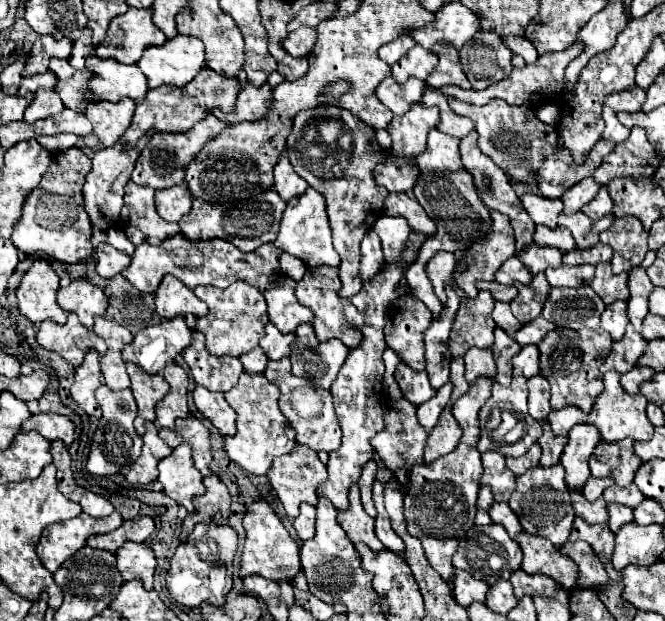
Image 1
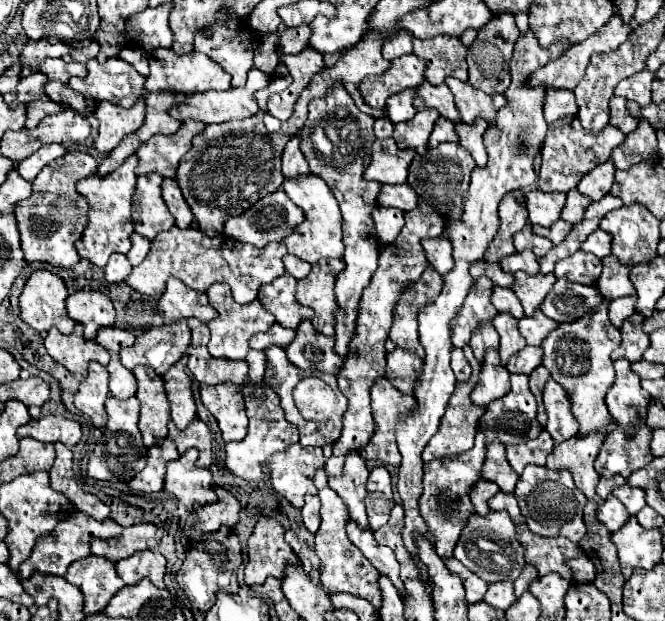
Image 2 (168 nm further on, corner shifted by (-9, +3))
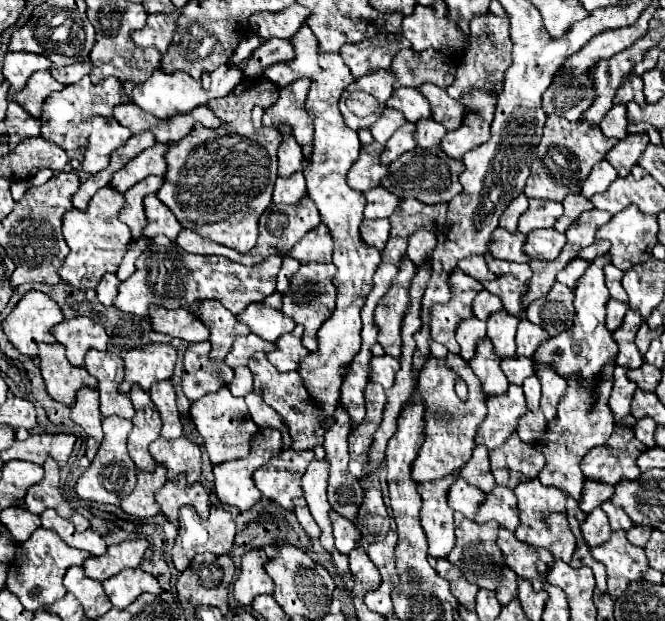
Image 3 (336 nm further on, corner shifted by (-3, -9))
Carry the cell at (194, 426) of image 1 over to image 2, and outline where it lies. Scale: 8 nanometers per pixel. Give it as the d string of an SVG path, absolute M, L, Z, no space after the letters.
M192 420L184 430L178 430L172 422L168 424L168 438L176 442L178 452L184 454L188 448L196 448L200 452L196 464L200 468L210 468L212 464L212 432L202 420Z

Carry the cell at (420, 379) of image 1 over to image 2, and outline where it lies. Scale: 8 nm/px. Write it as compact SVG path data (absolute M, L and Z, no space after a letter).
M394 348L386 354L386 372L384 376L400 390L412 394L412 384L416 384L416 372L420 372L422 358L410 350Z

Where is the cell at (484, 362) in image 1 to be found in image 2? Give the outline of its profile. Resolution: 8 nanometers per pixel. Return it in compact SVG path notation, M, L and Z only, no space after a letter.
M482 322L482 324L472 332L472 338L470 338L468 344L470 344L470 348L472 348L476 360L482 362L484 352L486 352L488 348L496 348L496 344L498 344L496 330L492 328L490 322Z

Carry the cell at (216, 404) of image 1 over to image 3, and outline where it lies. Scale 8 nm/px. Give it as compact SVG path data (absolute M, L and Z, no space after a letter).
M220 388L214 394L206 394L200 400L192 402L190 406L192 420L198 428L198 432L204 438L206 452L212 460L212 464L244 458L250 450L250 436L258 432L258 426L252 422L248 414L248 406L244 404L244 398L234 398L228 388Z

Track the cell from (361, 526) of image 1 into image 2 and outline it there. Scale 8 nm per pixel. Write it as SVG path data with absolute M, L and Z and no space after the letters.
M348 452L342 476L328 476L330 488L346 502L350 518L356 520L362 528L368 528L366 508L364 508L366 480L368 480L366 462L360 460L356 452Z

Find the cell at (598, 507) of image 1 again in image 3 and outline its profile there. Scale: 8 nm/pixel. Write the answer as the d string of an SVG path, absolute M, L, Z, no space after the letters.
M614 360L604 368L602 382L596 386L596 396L592 396L586 388L582 388L578 380L570 378L568 390L558 404L558 416L552 422L548 422L546 432L540 440L540 450L546 456L546 466L540 470L540 482L546 486L556 486L564 490L564 494L572 496L578 502L582 498L582 488L586 480L580 470L580 460L586 456L586 452L590 452L590 448L606 444L606 440L610 438L610 432L616 426L614 416L610 416L610 408L608 408L608 396L612 388L612 370L614 370Z

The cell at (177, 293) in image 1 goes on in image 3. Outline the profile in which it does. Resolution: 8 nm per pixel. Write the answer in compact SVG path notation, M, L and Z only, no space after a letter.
M154 306L150 308L150 322L152 322L152 330L168 334L172 338L182 338L188 342L208 340L210 336L210 330L188 308L168 310L162 306Z

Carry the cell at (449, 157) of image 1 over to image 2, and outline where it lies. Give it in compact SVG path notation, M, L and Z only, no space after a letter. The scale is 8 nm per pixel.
M440 116L440 120L436 120L436 126L430 134L428 146L436 146L440 142L458 142L458 136L454 132L454 122L444 118L444 116Z

